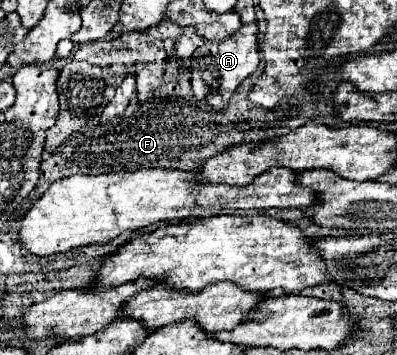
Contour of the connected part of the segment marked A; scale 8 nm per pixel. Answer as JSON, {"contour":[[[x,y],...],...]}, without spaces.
{"contour":[[[257,22],[243,24],[235,36],[227,40],[205,40],[203,48],[195,50],[193,62],[191,62],[191,84],[193,92],[201,102],[207,102],[215,110],[223,110],[231,98],[231,94],[237,90],[237,86],[251,76],[259,66],[259,42],[257,42]]]}

